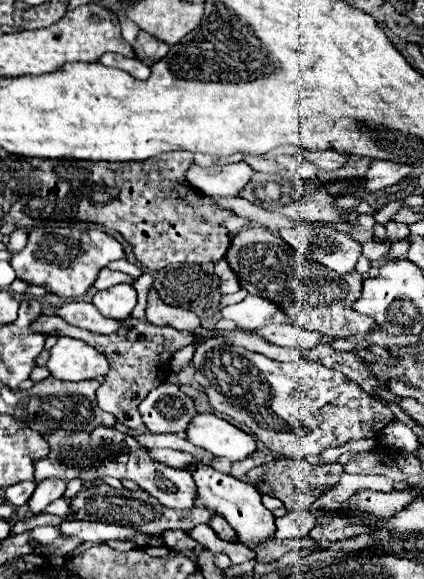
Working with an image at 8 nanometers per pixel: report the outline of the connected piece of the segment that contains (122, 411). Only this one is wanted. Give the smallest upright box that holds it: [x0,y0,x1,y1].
[32,316,196,430]

